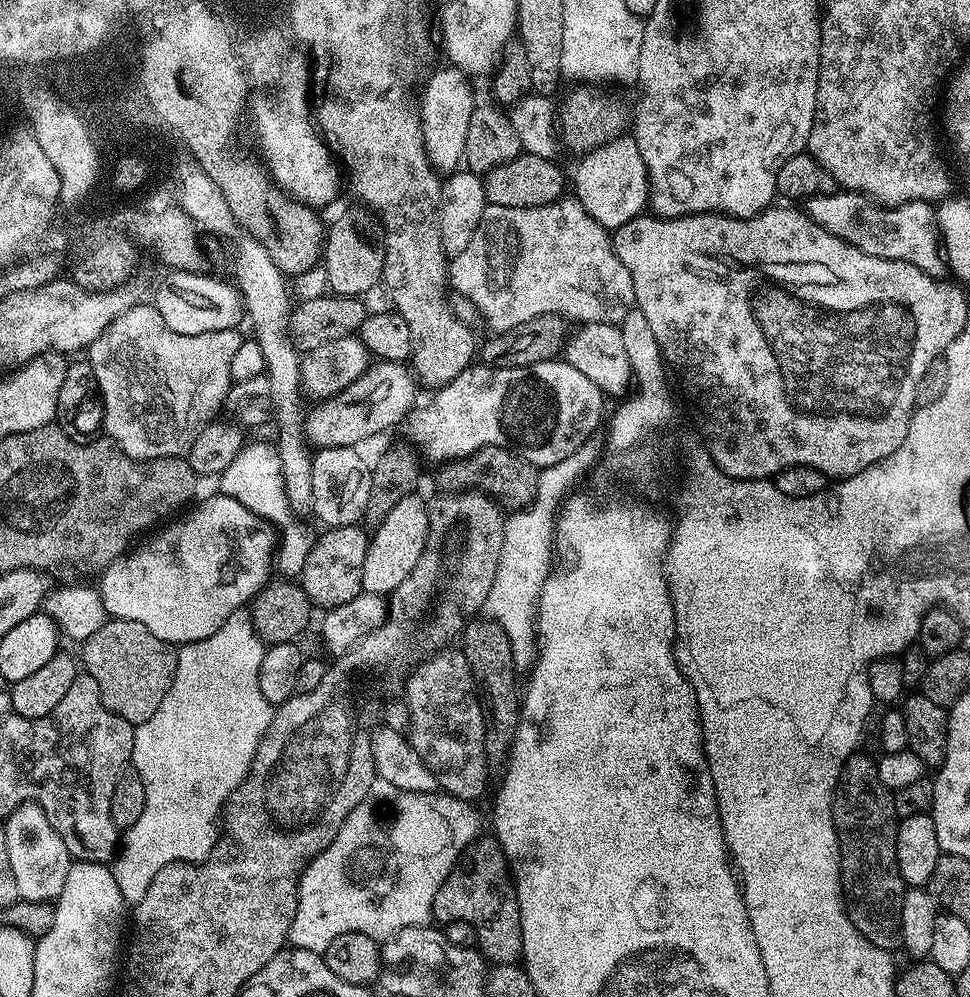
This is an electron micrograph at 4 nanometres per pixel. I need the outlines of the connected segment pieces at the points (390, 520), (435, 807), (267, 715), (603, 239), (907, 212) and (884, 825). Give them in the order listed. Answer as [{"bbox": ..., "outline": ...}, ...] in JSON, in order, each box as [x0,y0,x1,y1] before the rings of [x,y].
[{"bbox":[362,494,428,597],"outline":[[[413,494],[402,498],[386,518],[382,518],[380,524],[375,525],[371,533],[368,549],[366,550],[366,562],[362,566],[362,586],[365,592],[373,592],[379,596],[387,597],[410,575],[418,558],[422,554],[422,546],[426,546],[426,534],[428,533],[428,505],[425,497]]]},{"bbox":[287,786,481,953],"outline":[[[390,786],[389,793],[393,796],[391,800],[378,798],[377,793],[369,793],[367,800],[364,800],[359,808],[352,811],[352,815],[346,818],[346,822],[342,826],[342,830],[336,835],[336,840],[330,842],[330,846],[326,846],[326,850],[322,850],[309,864],[304,867],[300,874],[300,888],[296,891],[296,913],[292,919],[292,925],[288,931],[287,943],[294,948],[302,950],[310,950],[311,952],[323,953],[334,938],[342,938],[345,930],[358,930],[367,936],[375,936],[377,938],[387,938],[398,934],[398,930],[406,930],[407,928],[419,928],[425,922],[432,920],[432,896],[438,894],[438,886],[441,880],[448,877],[448,871],[456,864],[456,858],[464,853],[464,849],[472,843],[474,834],[481,831],[480,824],[476,821],[476,812],[471,803],[466,800],[457,800],[449,798],[444,794],[430,793],[406,793],[400,792],[398,787]]]},{"bbox":[114,610,274,906],"outline":[[[244,610],[230,614],[230,618],[226,618],[226,622],[222,622],[222,626],[218,626],[218,630],[213,636],[205,640],[199,640],[193,644],[185,644],[177,651],[174,682],[170,686],[166,698],[162,698],[162,706],[158,706],[158,711],[154,713],[154,718],[135,725],[136,733],[134,734],[131,767],[142,778],[142,782],[146,786],[146,806],[138,817],[138,822],[134,822],[134,826],[130,826],[123,833],[122,847],[119,849],[118,855],[114,860],[114,875],[118,882],[118,890],[122,890],[122,898],[125,904],[134,906],[138,902],[142,902],[142,898],[146,894],[150,882],[166,865],[199,864],[207,860],[209,854],[216,849],[218,843],[218,825],[222,820],[224,805],[228,803],[228,799],[232,796],[232,791],[239,788],[240,784],[247,779],[249,769],[256,758],[256,751],[260,746],[260,740],[267,734],[274,715],[274,705],[266,700],[265,695],[262,694],[262,688],[258,684],[259,670],[262,667],[265,649],[266,645],[264,641],[259,633],[256,632],[256,623],[253,617]]]},{"bbox":[448,198,636,333],"outline":[[[561,198],[553,204],[534,208],[488,204],[478,222],[478,230],[474,230],[474,238],[470,238],[462,254],[451,257],[448,279],[459,295],[474,302],[483,323],[488,323],[493,333],[505,332],[522,322],[551,315],[568,322],[577,320],[575,323],[580,326],[619,325],[626,314],[633,311],[636,302],[630,270],[626,270],[614,254],[609,233],[586,214],[575,198]]]},{"bbox":[802,190,946,277],"outline":[[[837,190],[825,196],[815,196],[803,201],[802,208],[806,216],[830,234],[842,238],[850,246],[862,250],[866,254],[874,254],[878,258],[887,260],[901,260],[910,266],[918,266],[918,270],[928,273],[930,276],[939,277],[940,271],[945,271],[946,261],[942,255],[940,233],[936,227],[936,213],[933,205],[927,200],[911,200],[908,204],[897,204],[895,206],[872,206],[860,216],[861,193]]]},{"bbox":[832,754,906,953],"outline":[[[863,754],[848,759],[844,773],[840,776],[839,792],[832,798],[832,825],[836,827],[836,837],[840,843],[840,867],[846,873],[842,884],[845,889],[856,892],[860,888],[860,900],[849,899],[846,904],[848,920],[874,946],[895,953],[901,947],[902,898],[906,885],[898,870],[896,857],[896,826],[898,817],[892,801],[893,793],[878,778],[876,760],[867,760]]]}]

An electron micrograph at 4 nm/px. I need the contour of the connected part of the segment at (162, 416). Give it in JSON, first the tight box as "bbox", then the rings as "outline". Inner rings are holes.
{"bbox":[86,303,242,460],"outline":[[[135,303],[132,308],[126,310],[125,313],[117,318],[116,321],[102,335],[89,345],[86,349],[86,359],[88,365],[94,370],[94,378],[98,389],[98,396],[104,399],[104,428],[107,439],[114,441],[127,456],[135,460],[157,460],[158,458],[166,458],[167,456],[184,456],[190,450],[190,446],[194,446],[194,438],[198,438],[198,434],[204,428],[205,424],[213,419],[212,416],[216,411],[221,411],[222,405],[227,398],[227,392],[234,383],[230,374],[230,362],[233,361],[234,354],[237,353],[238,346],[242,341],[241,334],[238,334],[236,328],[230,330],[214,330],[210,334],[198,334],[191,336],[190,334],[178,334],[174,330],[170,330],[170,326],[166,326],[166,322],[162,322],[162,314],[158,314],[155,303],[148,304]]]}

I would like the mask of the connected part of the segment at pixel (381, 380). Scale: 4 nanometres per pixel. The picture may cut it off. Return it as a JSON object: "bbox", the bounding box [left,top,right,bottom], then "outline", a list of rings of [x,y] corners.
{"bbox":[305,362,417,449],"outline":[[[378,362],[337,396],[321,399],[316,409],[305,417],[305,435],[313,449],[356,448],[363,440],[392,428],[417,407],[416,388],[412,385],[410,368],[404,362]]]}

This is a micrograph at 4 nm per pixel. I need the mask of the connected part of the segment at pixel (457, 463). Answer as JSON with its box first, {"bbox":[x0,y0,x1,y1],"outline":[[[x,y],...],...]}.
{"bbox":[436,446,540,510],"outline":[[[486,446],[474,450],[469,456],[460,456],[456,460],[445,460],[437,468],[440,469],[436,472],[436,484],[440,487],[437,489],[441,493],[465,490],[485,492],[512,510],[519,510],[531,504],[532,497],[536,495],[540,477],[536,465],[526,462],[516,452],[511,452],[509,448],[498,446]]]}

